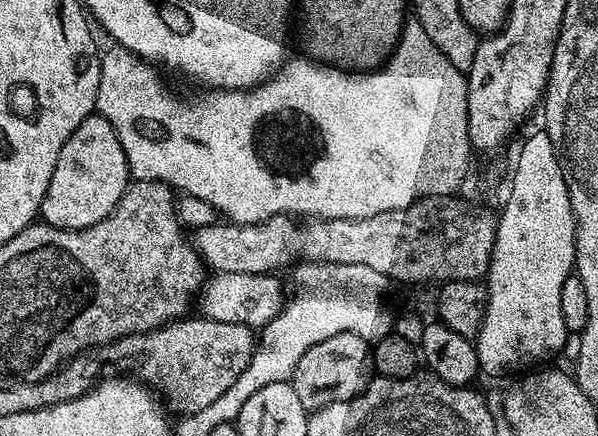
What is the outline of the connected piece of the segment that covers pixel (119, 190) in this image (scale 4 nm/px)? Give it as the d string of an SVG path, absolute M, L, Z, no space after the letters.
M97 115L85 117L80 127L68 135L68 143L60 147L48 191L42 200L41 220L61 229L92 227L92 223L100 223L100 219L107 217L116 203L120 203L131 181L124 147L120 147L112 123Z

